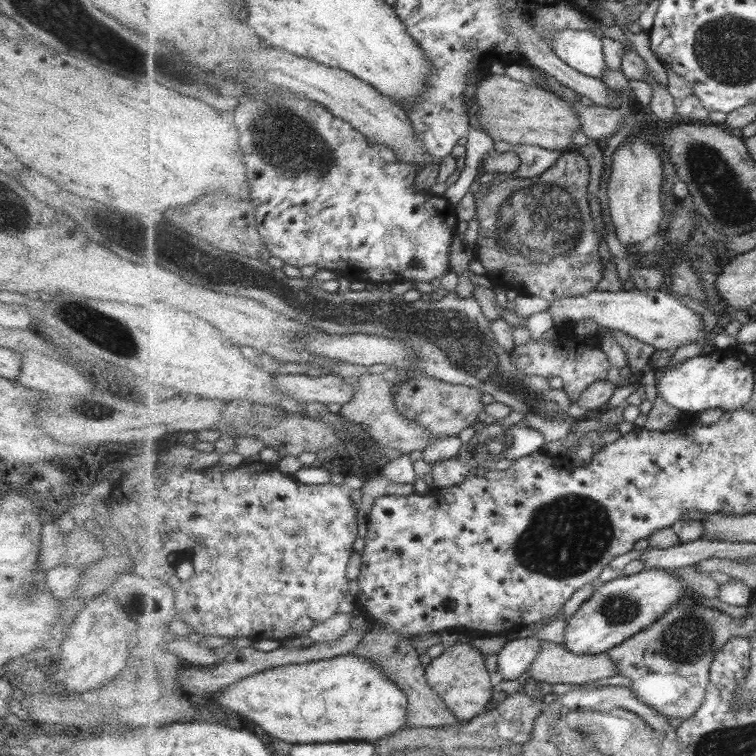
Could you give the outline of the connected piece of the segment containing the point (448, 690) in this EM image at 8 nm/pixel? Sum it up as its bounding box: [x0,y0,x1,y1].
[427,642,495,721]

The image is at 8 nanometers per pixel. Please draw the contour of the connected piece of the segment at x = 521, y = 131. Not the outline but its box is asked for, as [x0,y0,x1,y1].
[475,73,582,150]

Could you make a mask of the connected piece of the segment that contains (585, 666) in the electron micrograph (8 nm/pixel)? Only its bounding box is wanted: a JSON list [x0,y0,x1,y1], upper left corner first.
[530,641,617,687]

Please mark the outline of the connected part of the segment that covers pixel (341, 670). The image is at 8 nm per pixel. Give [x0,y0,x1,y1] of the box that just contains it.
[209,653,409,745]

